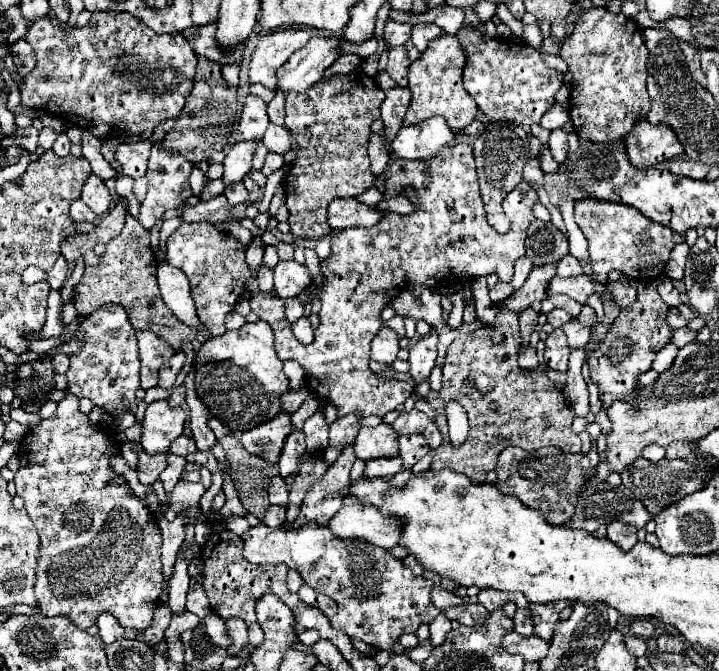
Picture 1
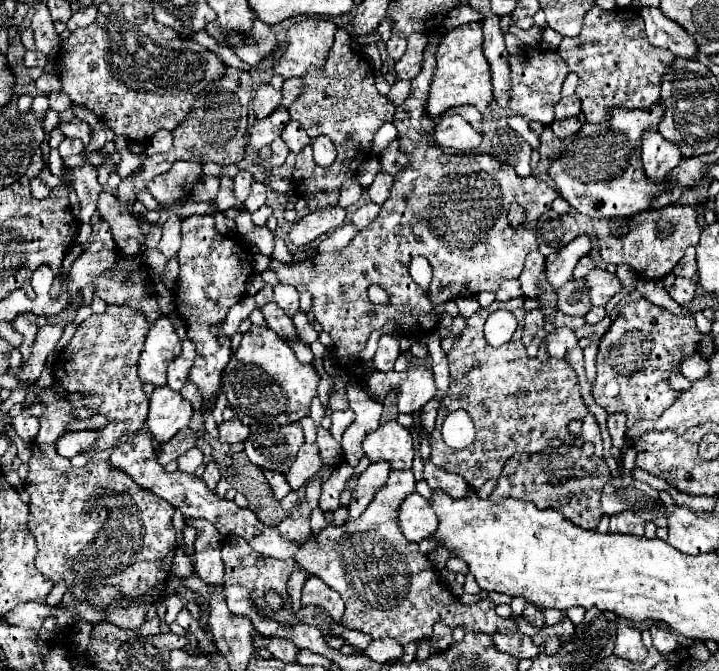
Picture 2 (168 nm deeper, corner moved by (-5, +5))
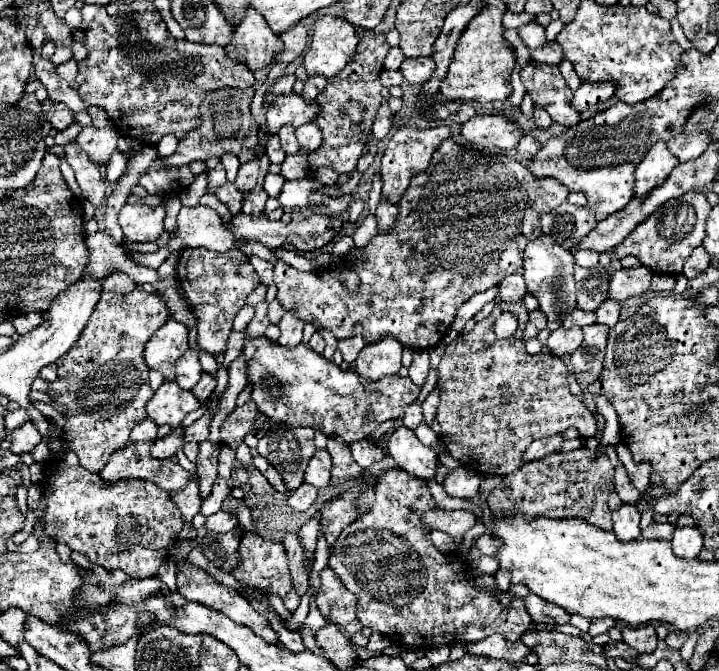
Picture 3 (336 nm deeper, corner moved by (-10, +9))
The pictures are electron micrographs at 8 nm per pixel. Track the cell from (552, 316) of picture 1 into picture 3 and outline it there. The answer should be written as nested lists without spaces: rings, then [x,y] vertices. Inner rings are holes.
[[[572,310],[570,314],[566,314],[562,326],[564,328],[572,328],[572,326],[588,326],[596,322],[596,314],[594,312],[582,312],[582,310]]]

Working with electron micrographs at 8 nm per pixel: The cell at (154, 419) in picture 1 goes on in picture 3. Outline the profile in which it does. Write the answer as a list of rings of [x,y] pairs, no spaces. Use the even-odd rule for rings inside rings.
[[[164,380],[164,384],[154,392],[152,400],[146,404],[148,416],[158,424],[176,428],[182,424],[184,416],[198,410],[200,404],[190,390],[182,390],[176,382]]]

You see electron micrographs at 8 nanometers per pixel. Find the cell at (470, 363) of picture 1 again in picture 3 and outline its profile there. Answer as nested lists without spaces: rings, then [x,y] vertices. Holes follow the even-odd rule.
[[[522,300],[498,302],[490,316],[486,316],[482,322],[476,322],[472,332],[462,334],[458,336],[458,340],[448,344],[446,354],[442,356],[442,362],[438,366],[438,384],[442,386],[442,390],[440,390],[440,406],[436,420],[440,424],[440,438],[448,454],[456,462],[482,476],[506,476],[518,470],[524,464],[524,452],[530,446],[530,442],[564,432],[568,426],[578,428],[582,438],[596,436],[598,432],[590,410],[582,404],[578,396],[572,396],[568,390],[568,370],[564,360],[554,354],[532,356],[526,352],[526,342],[522,338],[526,322],[528,322],[528,310]],[[504,310],[516,314],[516,318],[520,318],[520,326],[514,338],[498,340],[494,338],[492,324],[498,318],[498,314],[502,314]]]

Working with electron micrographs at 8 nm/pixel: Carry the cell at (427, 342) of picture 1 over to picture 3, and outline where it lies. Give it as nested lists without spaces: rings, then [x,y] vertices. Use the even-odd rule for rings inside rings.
[[[414,402],[414,404],[410,404],[410,406],[406,408],[406,412],[404,412],[404,416],[402,416],[402,424],[414,430],[420,422],[422,422],[422,406],[420,406],[418,402]]]

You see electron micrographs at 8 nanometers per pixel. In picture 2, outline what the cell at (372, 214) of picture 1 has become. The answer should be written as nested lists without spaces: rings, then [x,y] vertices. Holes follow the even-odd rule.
[[[331,206],[325,210],[315,210],[297,220],[289,230],[289,240],[293,246],[305,246],[319,236],[333,232],[345,220],[345,210],[341,206]]]

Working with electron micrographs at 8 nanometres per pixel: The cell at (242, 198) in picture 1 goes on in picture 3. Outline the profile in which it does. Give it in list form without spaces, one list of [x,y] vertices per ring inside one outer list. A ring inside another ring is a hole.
[[[250,160],[246,164],[240,166],[238,170],[238,176],[236,176],[236,186],[242,190],[242,192],[252,192],[254,186],[256,186],[256,178],[258,178],[258,160]]]

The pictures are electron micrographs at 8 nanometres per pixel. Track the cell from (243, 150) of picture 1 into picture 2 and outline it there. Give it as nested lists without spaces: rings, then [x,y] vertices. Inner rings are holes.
[[[285,106],[275,108],[275,112],[271,112],[271,116],[257,120],[253,124],[253,128],[249,130],[249,146],[255,148],[255,150],[269,146],[275,138],[281,136],[281,132],[283,132],[283,128],[287,126],[289,120],[291,120],[291,116],[289,116]]]

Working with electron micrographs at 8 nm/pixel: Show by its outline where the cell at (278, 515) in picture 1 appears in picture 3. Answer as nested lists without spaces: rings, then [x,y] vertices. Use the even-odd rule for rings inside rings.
[[[302,484],[300,488],[292,490],[292,494],[290,494],[290,506],[294,510],[300,510],[300,512],[308,510],[316,502],[316,496],[318,496],[318,490],[314,490],[308,484]]]

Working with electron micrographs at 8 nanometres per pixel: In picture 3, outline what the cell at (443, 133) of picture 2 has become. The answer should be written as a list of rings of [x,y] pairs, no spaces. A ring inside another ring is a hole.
[[[480,114],[460,124],[460,134],[470,146],[476,148],[494,146],[500,150],[512,150],[522,138],[522,128],[506,116]]]

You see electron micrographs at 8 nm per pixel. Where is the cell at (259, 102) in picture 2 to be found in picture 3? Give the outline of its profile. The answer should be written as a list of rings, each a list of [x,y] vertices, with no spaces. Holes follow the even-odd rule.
[[[286,74],[286,76],[278,78],[278,80],[274,82],[274,86],[270,88],[270,92],[266,94],[266,100],[272,102],[272,100],[274,100],[276,96],[280,96],[280,94],[290,94],[290,92],[292,92],[292,86],[294,86],[294,80],[296,80],[294,74]]]

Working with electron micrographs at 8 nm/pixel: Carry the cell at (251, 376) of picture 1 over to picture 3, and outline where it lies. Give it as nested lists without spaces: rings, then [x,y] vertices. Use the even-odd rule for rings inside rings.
[[[266,336],[244,342],[242,356],[248,360],[248,384],[258,412],[268,420],[286,422],[288,426],[318,426],[330,436],[340,436],[344,442],[368,438],[386,420],[402,418],[404,408],[416,402],[420,386],[410,378],[384,376],[380,380],[364,380],[354,370],[344,370],[326,360],[304,344],[294,348],[282,346]],[[372,408],[372,424],[364,424],[364,412]]]

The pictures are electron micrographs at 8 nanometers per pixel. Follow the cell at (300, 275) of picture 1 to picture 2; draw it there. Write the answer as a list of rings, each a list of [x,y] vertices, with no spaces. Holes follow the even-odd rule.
[[[277,284],[275,286],[275,302],[285,310],[287,316],[293,316],[299,310],[299,292],[293,286]]]

